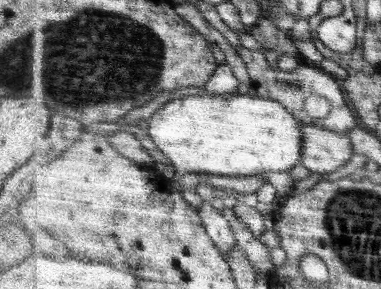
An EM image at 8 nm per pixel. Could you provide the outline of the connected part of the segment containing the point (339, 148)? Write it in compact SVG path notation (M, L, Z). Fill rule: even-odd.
M306 124L303 134L301 163L312 172L330 174L354 157L353 139L348 133Z

